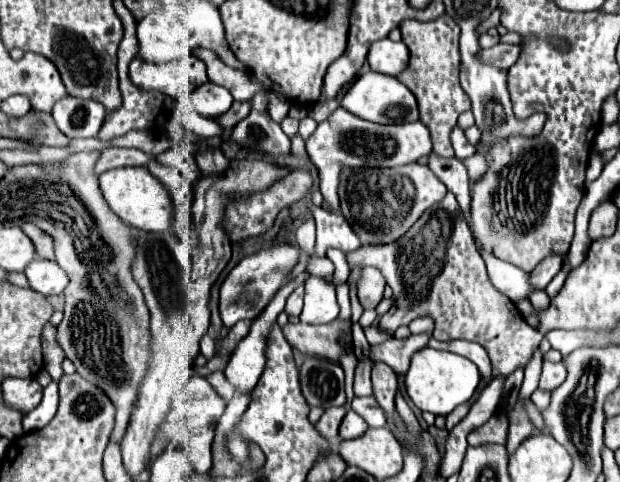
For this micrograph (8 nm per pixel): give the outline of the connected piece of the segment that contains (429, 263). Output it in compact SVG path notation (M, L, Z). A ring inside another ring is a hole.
M448 192L442 202L428 208L422 214L422 218L400 240L396 240L392 244L384 244L384 246L358 248L354 252L347 253L346 256L348 256L350 269L354 266L370 264L370 266L378 268L384 274L388 286L392 286L394 304L378 322L380 328L390 332L390 334L394 334L394 330L402 324L408 326L408 322L418 318L418 316L432 316L436 322L434 338L438 338L438 340L464 338L464 340L472 340L472 342L482 344L488 350L488 356L492 360L492 374L494 376L512 374L518 366L526 366L532 352L538 348L540 340L544 338L538 330L528 326L526 320L522 318L522 314L518 312L518 308L506 296L496 292L496 288L492 286L488 272L486 272L486 264L484 264L476 244L474 244L474 238L472 238L472 232L466 224L462 208L458 206L456 196L452 192Z

